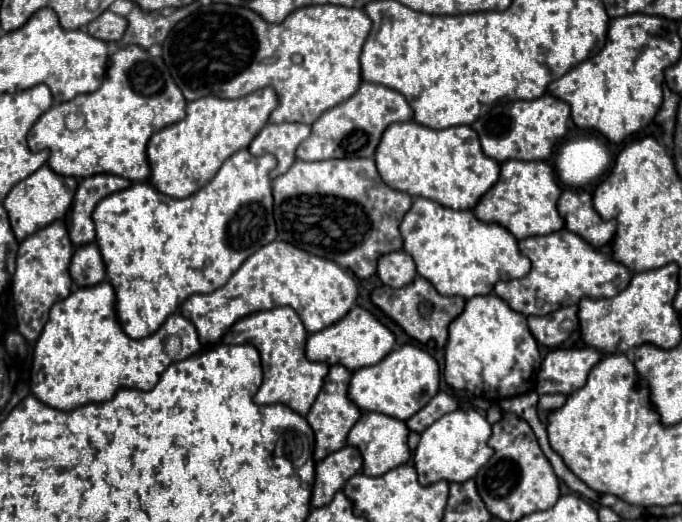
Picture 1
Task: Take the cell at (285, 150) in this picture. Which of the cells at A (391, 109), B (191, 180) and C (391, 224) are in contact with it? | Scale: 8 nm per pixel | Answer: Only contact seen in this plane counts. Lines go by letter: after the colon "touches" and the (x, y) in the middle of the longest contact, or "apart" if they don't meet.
A: touches (302, 141)
B: touches (257, 133)
C: touches (286, 171)

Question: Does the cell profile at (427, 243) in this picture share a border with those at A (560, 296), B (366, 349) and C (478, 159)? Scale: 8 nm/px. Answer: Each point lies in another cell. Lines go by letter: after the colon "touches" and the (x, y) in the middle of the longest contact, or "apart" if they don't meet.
A: touches (518, 277)
B: apart
C: touches (441, 205)

